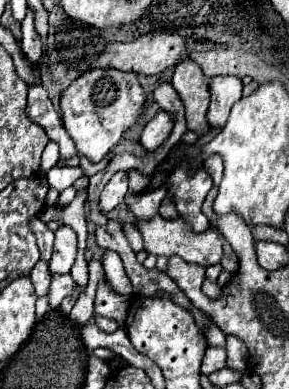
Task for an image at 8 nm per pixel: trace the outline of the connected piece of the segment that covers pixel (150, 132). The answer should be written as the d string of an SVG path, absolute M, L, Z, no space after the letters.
M158 111L154 119L150 119L146 123L146 127L142 129L142 137L140 143L148 149L148 151L156 151L170 135L174 127L174 115L170 115L168 111Z

